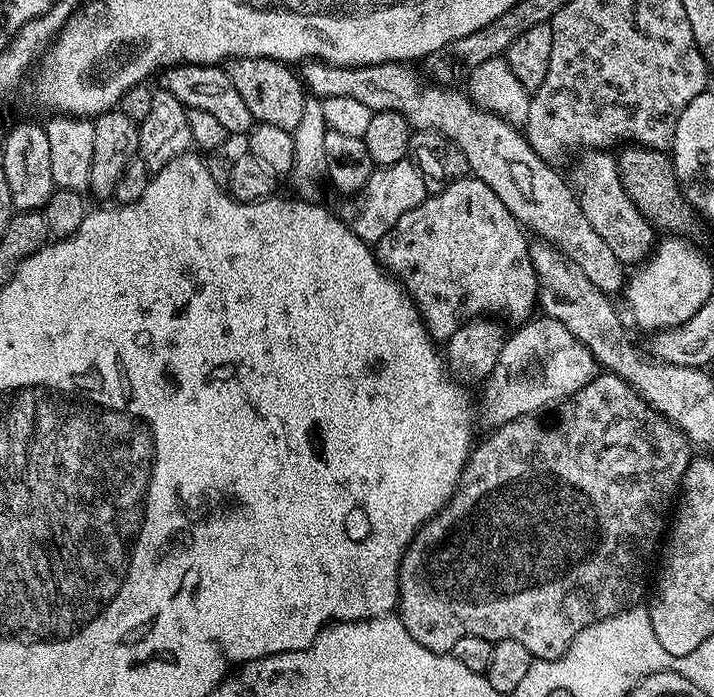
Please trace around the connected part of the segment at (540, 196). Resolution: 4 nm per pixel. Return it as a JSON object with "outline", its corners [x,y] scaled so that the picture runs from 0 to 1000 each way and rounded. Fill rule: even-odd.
{"outline":[[[431,89],[424,93],[423,119],[438,139],[496,141],[518,152],[521,162],[555,159],[583,187],[616,189],[647,221],[653,221],[657,248],[665,257],[681,261],[697,284],[720,307],[720,313],[735,329],[751,331],[755,343],[770,347],[839,419],[859,422],[875,412],[877,385],[843,347],[832,324],[821,319],[812,291],[800,263],[777,247],[772,234],[748,218],[732,188],[721,178],[710,178],[703,169],[675,158],[655,141],[654,131],[639,123],[623,123],[606,118],[598,108],[581,103],[581,96],[564,92],[520,92],[506,98],[475,98],[466,92]]]}

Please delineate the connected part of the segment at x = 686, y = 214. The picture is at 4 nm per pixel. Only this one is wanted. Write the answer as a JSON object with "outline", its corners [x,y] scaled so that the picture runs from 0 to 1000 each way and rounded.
{"outline":[[[874,209],[867,214],[866,240],[868,260],[874,263],[877,278],[894,296],[894,301],[920,329],[931,327],[936,336],[964,336],[969,320],[978,316],[976,306],[952,271],[947,254],[947,240],[941,237],[940,222],[923,212]]]}

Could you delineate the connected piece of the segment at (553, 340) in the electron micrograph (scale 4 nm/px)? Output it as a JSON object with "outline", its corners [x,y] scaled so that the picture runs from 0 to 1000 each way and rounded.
{"outline":[[[758,452],[756,459],[752,456],[741,458],[738,462],[730,463],[728,471],[723,478],[713,481],[706,489],[702,508],[697,511],[697,519],[693,521],[690,534],[683,538],[681,549],[678,552],[678,603],[683,607],[683,611],[699,611],[714,605],[720,600],[731,600],[732,597],[749,597],[752,594],[766,593],[769,588],[777,587],[793,571],[798,571],[804,565],[810,565],[810,560],[815,560],[815,554],[821,554],[828,545],[835,544],[838,538],[838,524],[833,512],[829,511],[829,505],[824,501],[818,492],[815,492],[804,479],[798,479],[798,473],[793,473],[793,468],[787,468],[787,462],[782,462],[776,456]]]}

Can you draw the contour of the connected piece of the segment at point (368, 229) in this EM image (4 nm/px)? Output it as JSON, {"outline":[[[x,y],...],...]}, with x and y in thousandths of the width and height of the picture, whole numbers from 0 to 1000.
{"outline":[[[567,227],[552,232],[550,237],[528,240],[522,244],[513,267],[507,267],[504,275],[497,277],[492,284],[483,286],[487,288],[473,298],[473,308],[500,341],[524,353],[549,329],[552,319],[563,313],[563,307],[580,301],[580,296],[590,293],[601,278],[602,273],[591,250],[583,242],[581,234]]]}

